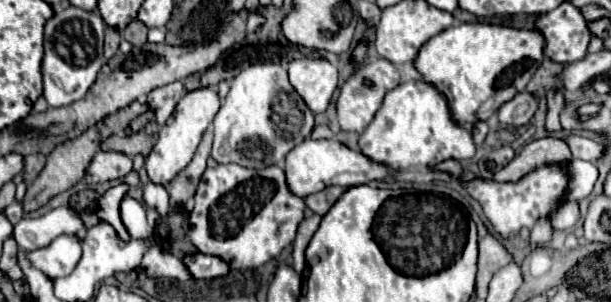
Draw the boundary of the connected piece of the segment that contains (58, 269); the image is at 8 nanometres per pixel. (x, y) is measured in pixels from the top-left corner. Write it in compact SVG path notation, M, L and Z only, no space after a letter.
M59 235L59 239L53 239L51 245L25 255L31 265L45 275L65 277L81 259L81 239L75 239L75 235Z

